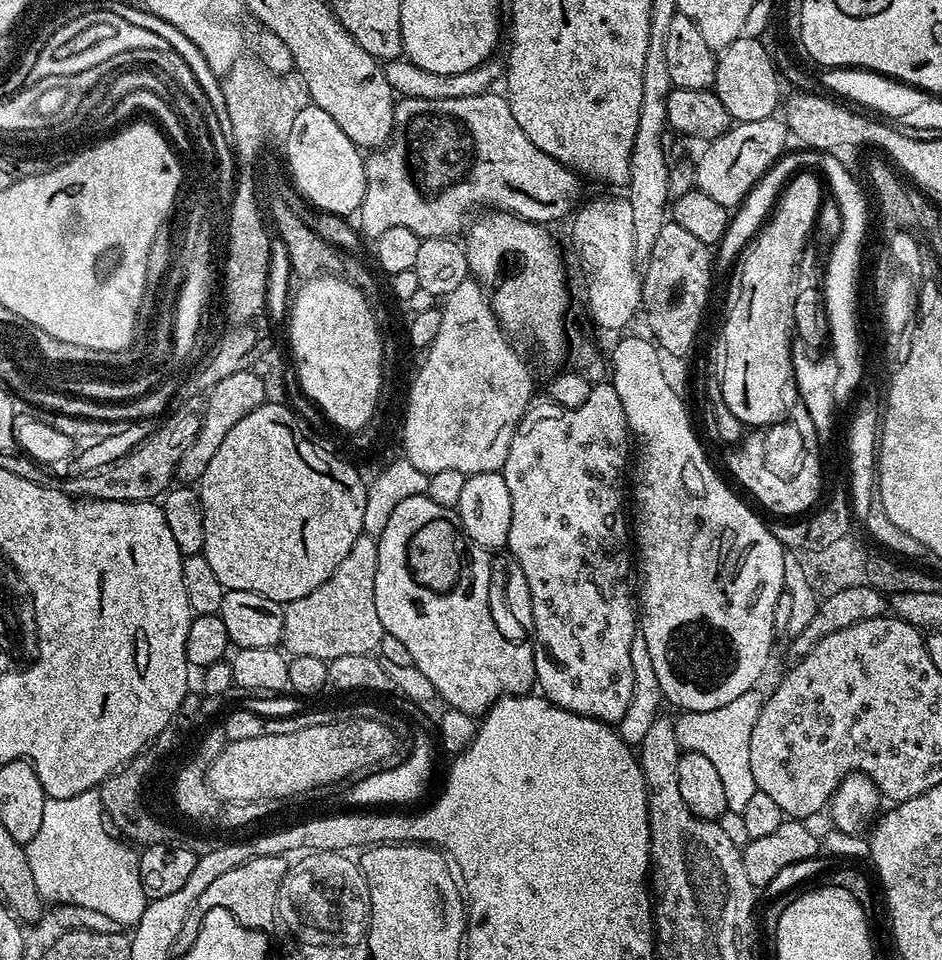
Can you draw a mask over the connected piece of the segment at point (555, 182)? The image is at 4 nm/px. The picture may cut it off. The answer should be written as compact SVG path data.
M489 90L474 97L447 99L406 97L397 99L396 109L394 110L394 127L391 136L388 138L388 143L367 153L364 169L366 170L366 194L360 203L358 213L360 224L358 223L358 228L368 238L386 234L386 230L390 230L390 226L406 226L406 230L414 230L414 234L418 234L421 238L426 236L430 238L455 237L457 235L456 231L460 227L460 231L465 227L466 221L469 219L468 211L475 204L488 204L484 206L492 210L513 212L515 216L520 216L524 220L532 220L536 224L547 225L548 220L560 220L568 211L567 216L577 207L578 201L576 202L576 199L580 196L580 183L582 183L581 177L571 168L567 168L562 162L550 158L550 154L542 154L542 150L538 150L538 146L534 146L534 142L530 142L530 138L526 138L522 126L518 126L514 114L510 114L507 95L500 93L499 96L496 90Z

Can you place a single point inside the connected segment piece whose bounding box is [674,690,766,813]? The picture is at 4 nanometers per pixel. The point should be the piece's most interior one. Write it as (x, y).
(723, 736)

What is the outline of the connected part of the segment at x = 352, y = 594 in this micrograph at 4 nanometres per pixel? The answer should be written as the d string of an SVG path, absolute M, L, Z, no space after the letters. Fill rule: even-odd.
M360 536L358 542L350 546L350 554L342 558L338 570L334 570L318 590L310 590L306 598L294 598L294 602L284 605L282 644L292 656L330 661L346 654L366 656L379 649L380 639L386 633L374 607L374 574L378 574L376 541L375 536Z

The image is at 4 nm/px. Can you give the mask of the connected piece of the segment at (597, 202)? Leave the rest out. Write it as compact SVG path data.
M626 196L596 198L582 204L573 218L572 238L588 274L586 298L595 327L624 330L643 303L642 274L634 262L634 212L630 202Z

